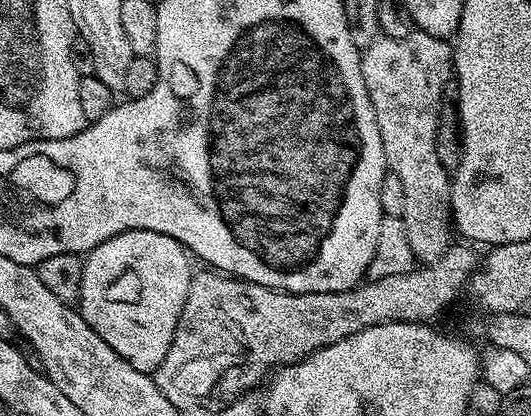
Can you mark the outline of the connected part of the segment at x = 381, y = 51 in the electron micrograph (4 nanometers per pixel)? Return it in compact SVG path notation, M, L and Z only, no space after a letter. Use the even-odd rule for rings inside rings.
M419 30L397 40L386 36L371 41L363 49L360 69L374 106L387 167L398 174L406 194L403 217L410 250L417 261L431 262L442 258L454 240L452 181L449 169L436 152L440 99L454 72L453 45L447 39Z

